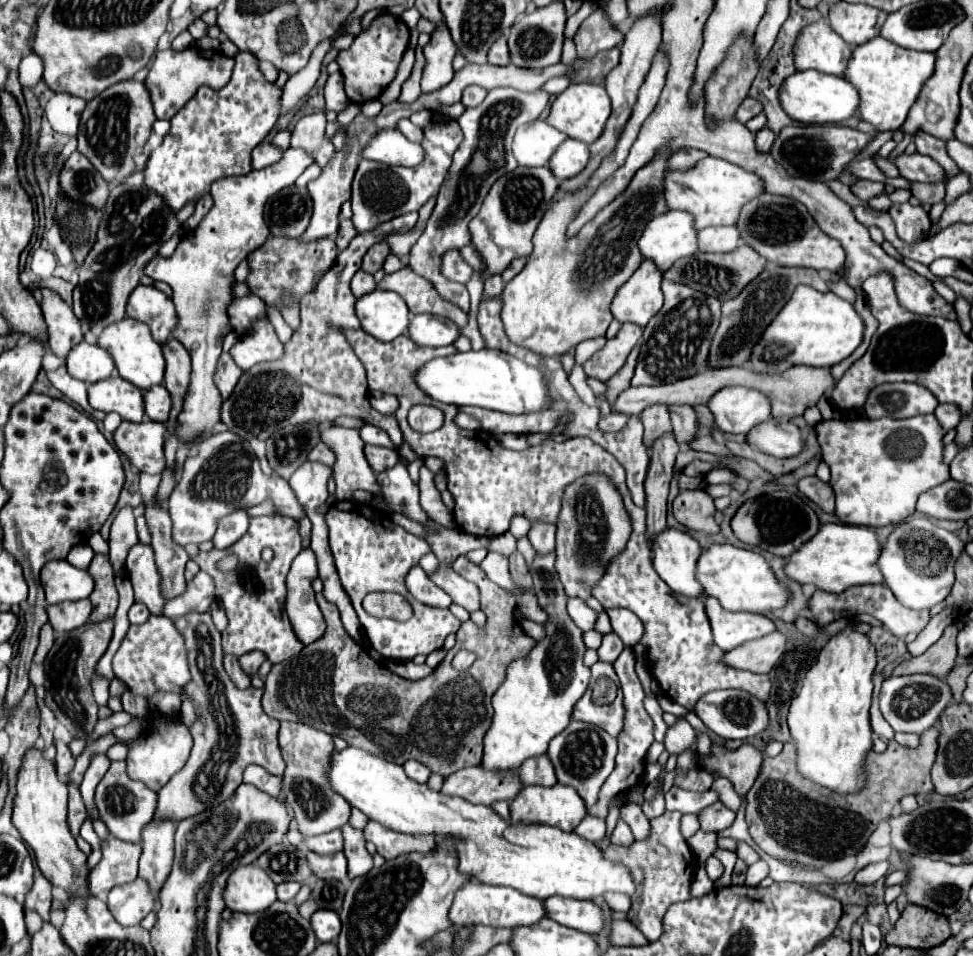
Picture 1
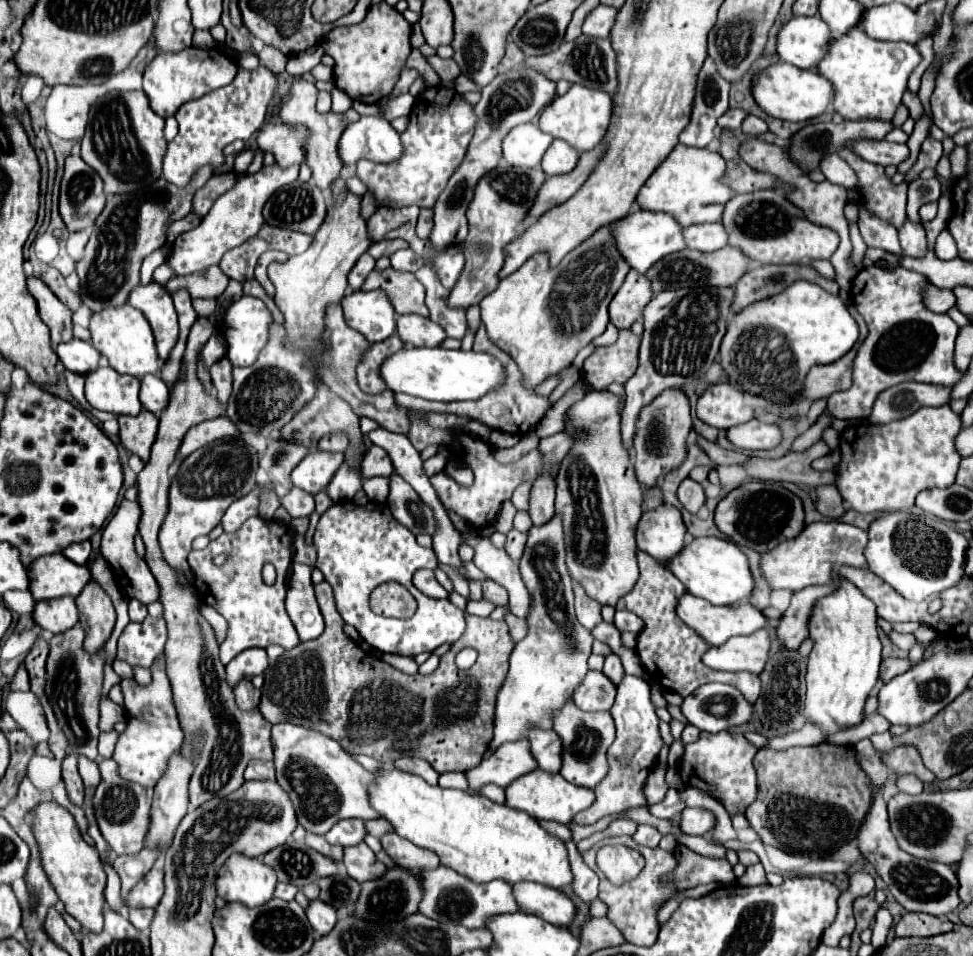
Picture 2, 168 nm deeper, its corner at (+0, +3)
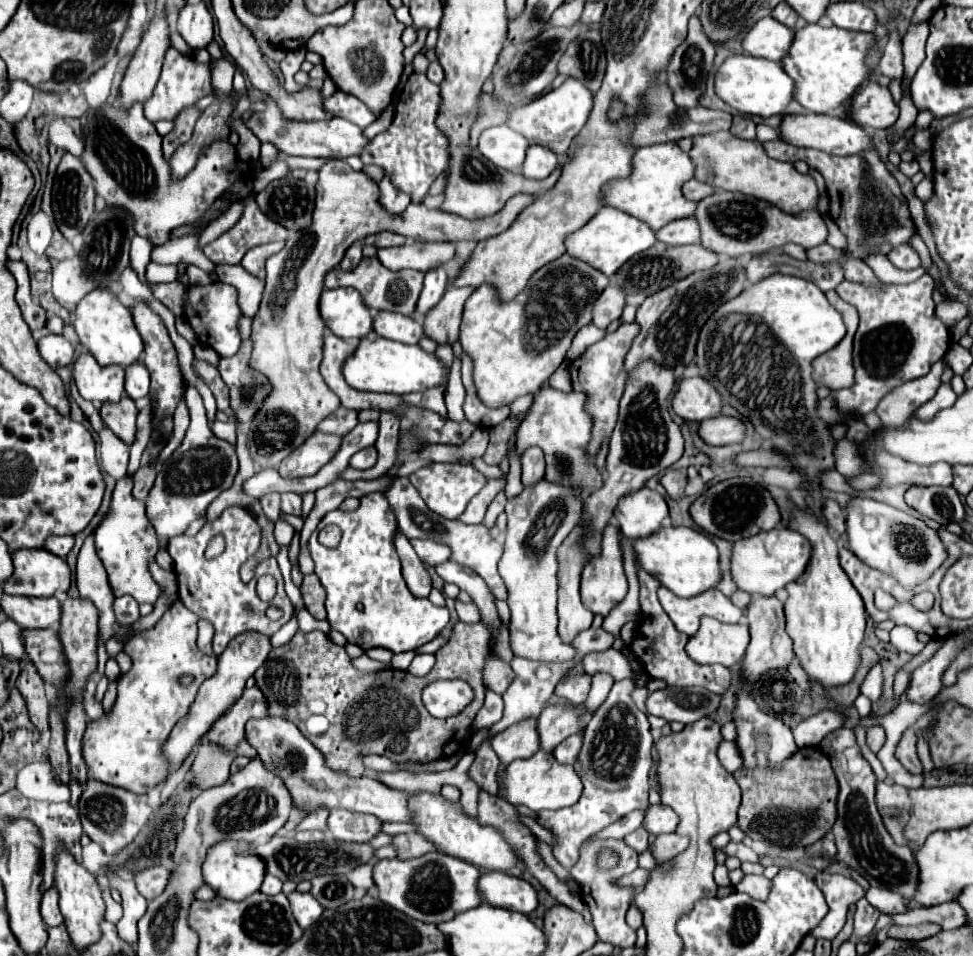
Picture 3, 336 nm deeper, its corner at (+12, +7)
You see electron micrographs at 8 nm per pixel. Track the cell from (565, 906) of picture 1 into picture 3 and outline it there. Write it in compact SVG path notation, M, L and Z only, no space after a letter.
M485 872L483 878L479 878L479 894L483 894L483 902L523 914L531 914L537 908L537 894L531 884L527 884L523 878L515 878L503 872Z

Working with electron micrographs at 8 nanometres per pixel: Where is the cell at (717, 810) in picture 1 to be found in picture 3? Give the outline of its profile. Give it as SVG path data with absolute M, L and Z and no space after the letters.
M657 804L657 806L649 806L645 810L645 818L643 818L643 828L657 836L657 834L667 834L667 832L675 832L677 828L677 814L669 808L669 806L663 806L663 804Z

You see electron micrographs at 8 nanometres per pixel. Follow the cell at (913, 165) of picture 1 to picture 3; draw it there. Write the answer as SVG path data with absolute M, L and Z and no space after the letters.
M785 114L779 124L779 134L781 134L781 140L785 140L787 144L815 148L815 150L835 154L835 156L859 154L873 146L871 136L861 126L857 126L855 122L849 122L845 118L835 118L835 116L827 116L827 114L821 114L821 116L819 114Z

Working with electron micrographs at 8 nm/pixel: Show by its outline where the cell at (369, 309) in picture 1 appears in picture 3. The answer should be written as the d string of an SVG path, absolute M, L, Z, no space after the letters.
M355 288L323 290L319 312L339 338L365 338L373 326L373 316Z

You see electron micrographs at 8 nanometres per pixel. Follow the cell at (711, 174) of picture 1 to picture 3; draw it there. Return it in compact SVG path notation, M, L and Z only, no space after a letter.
M675 142L645 146L635 152L635 162L627 178L619 178L603 186L603 206L625 210L627 214L639 218L641 222L647 222L647 226L651 226L651 230L657 232L667 222L693 216L697 204L685 200L681 194L681 186L691 178L693 178L691 158L687 156L687 152L679 150Z

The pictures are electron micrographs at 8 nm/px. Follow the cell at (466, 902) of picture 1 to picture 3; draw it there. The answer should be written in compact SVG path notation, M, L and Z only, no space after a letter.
M427 852L419 858L407 860L377 860L373 874L379 890L379 900L421 922L439 924L451 920L459 912L465 912L481 904L481 896L477 890L477 880L481 872L469 862L451 858L447 854Z

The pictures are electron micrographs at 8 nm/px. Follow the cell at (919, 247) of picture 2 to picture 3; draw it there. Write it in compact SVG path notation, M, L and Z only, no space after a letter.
M905 244L905 246L897 246L895 250L889 252L887 258L889 258L891 264L893 264L895 268L899 268L899 270L913 270L913 268L917 268L917 266L921 264L917 252L915 252L909 244Z

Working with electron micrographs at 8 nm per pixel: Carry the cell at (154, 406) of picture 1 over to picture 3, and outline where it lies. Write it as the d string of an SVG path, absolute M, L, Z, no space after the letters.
M135 362L125 368L125 392L133 400L145 398L149 394L149 372L141 362Z

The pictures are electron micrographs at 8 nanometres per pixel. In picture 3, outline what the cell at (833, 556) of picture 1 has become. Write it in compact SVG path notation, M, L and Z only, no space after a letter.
M775 528L763 534L755 534L751 538L741 538L733 542L731 550L731 578L735 586L747 594L773 596L779 588L785 588L789 582L799 578L805 572L809 562L811 546L805 536L793 532L789 528Z

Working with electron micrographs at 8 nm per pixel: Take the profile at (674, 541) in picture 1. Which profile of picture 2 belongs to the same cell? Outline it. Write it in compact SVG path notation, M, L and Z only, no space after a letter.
M659 506L657 510L643 512L637 526L637 548L647 552L659 564L669 562L683 550L687 528L681 520L681 512L673 506Z

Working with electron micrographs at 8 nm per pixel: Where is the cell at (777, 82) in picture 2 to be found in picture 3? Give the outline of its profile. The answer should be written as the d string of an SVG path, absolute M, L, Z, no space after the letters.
M737 54L729 56L717 70L715 74L715 94L735 108L741 114L751 114L751 116L773 116L773 114L785 114L787 104L793 100L793 80L785 74L779 62L765 60L765 58L755 58L749 54Z

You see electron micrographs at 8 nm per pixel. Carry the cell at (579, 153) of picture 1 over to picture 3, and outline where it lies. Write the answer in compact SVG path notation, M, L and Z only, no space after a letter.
M529 146L527 148L527 156L525 156L525 162L523 162L523 170L521 174L525 178L533 178L533 180L543 180L547 178L553 168L559 164L559 158L557 154L553 154L551 150L543 148L543 146Z

